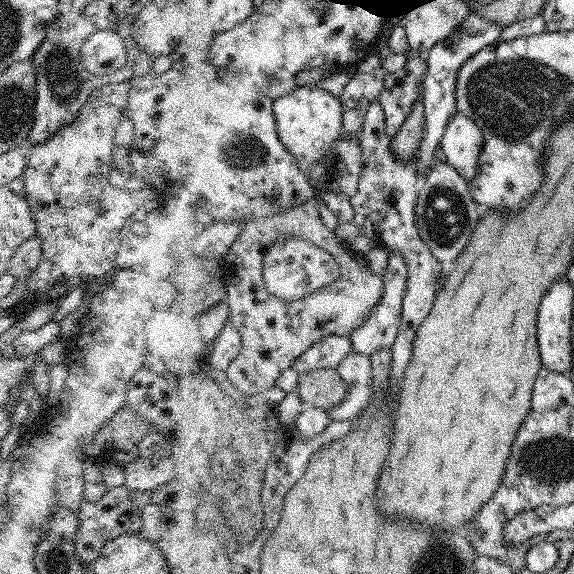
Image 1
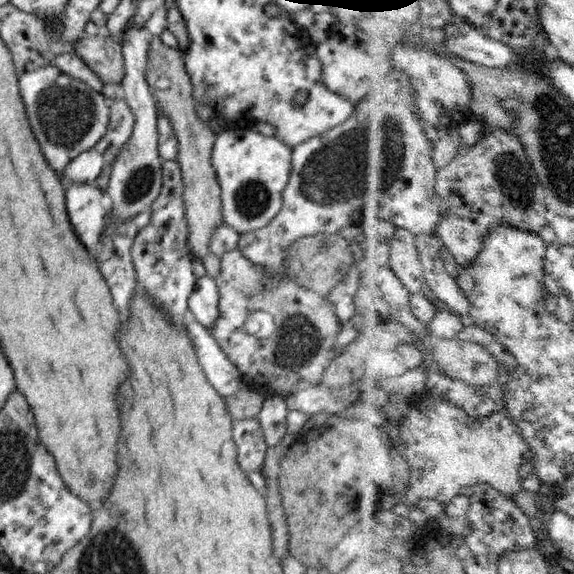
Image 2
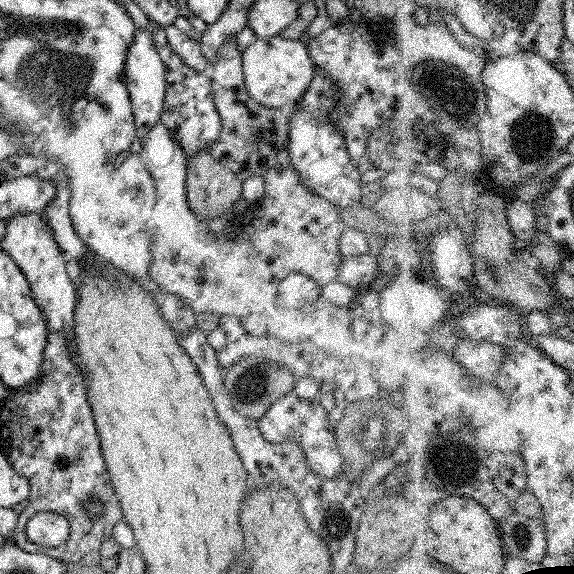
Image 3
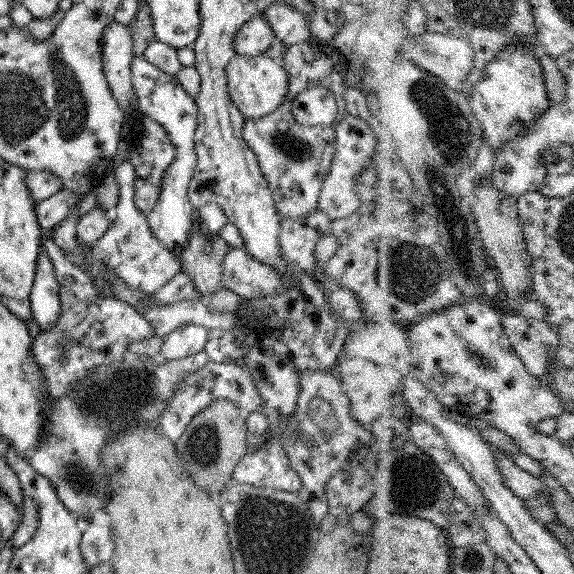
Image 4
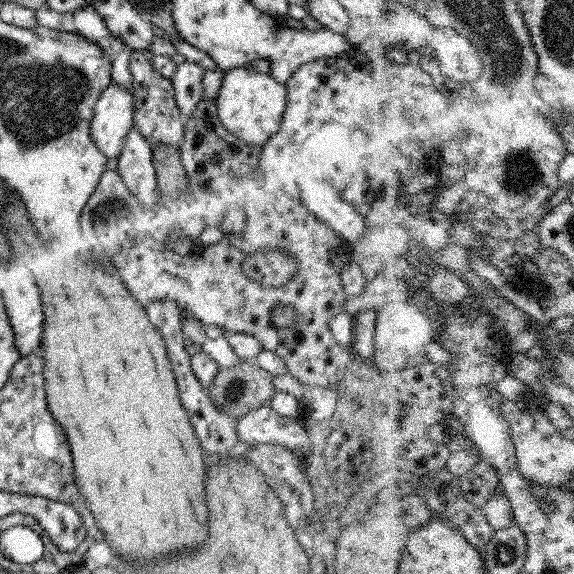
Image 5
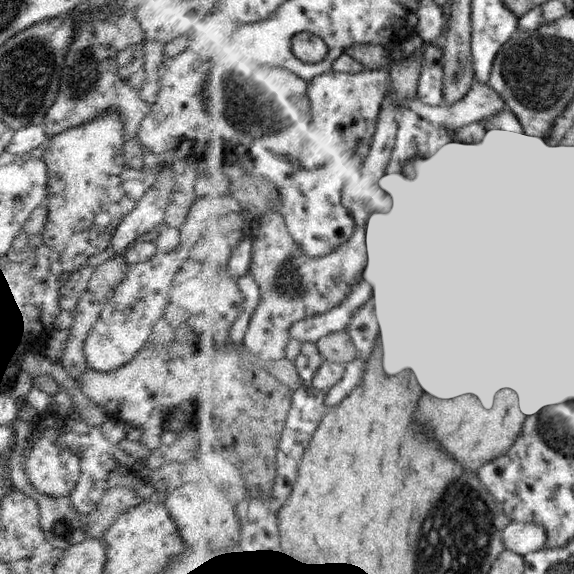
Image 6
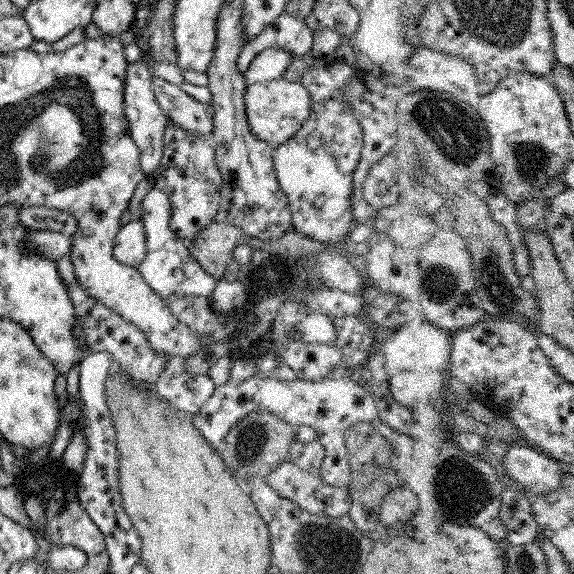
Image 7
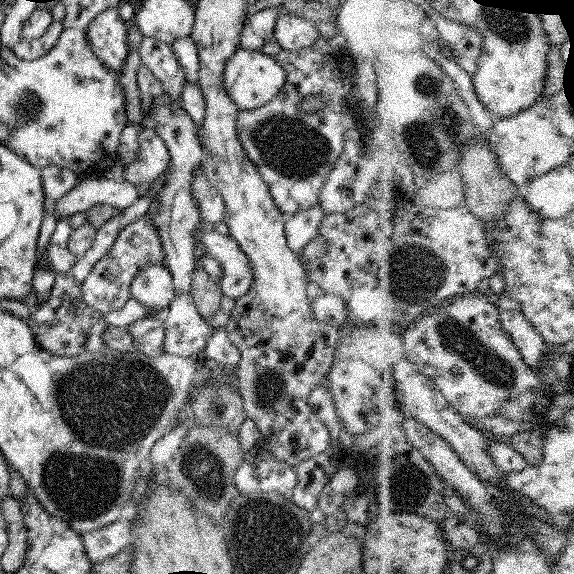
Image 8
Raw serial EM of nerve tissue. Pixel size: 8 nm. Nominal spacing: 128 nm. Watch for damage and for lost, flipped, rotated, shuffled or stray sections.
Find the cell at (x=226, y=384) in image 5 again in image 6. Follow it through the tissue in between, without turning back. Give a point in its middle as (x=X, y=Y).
(x=338, y=349)

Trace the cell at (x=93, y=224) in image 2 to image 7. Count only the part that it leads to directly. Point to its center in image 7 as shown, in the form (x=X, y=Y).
(x=147, y=121)

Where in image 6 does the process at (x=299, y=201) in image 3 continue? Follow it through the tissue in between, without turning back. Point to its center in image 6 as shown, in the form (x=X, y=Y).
(x=291, y=287)

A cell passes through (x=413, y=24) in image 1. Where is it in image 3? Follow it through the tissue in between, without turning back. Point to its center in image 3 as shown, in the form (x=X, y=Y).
(x=161, y=12)

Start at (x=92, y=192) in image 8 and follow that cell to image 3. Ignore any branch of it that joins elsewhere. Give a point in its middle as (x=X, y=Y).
(x=26, y=195)

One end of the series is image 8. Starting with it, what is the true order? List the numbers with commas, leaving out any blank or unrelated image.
8, 4, 7, 3, 5, 1, 6, 2

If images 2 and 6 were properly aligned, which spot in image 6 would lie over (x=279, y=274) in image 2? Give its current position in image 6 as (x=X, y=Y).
(x=304, y=208)

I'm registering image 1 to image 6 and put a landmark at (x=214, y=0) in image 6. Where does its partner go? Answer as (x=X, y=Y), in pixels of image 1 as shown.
(x=180, y=18)

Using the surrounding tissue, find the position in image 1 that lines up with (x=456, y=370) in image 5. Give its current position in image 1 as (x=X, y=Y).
(x=119, y=379)

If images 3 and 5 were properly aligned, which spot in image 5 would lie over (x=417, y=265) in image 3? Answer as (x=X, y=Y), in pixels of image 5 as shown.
(x=402, y=292)

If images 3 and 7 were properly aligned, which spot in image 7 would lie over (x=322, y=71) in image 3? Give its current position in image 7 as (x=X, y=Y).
(x=320, y=115)

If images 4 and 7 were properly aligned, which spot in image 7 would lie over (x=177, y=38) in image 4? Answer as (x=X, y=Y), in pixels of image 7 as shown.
(x=191, y=62)

